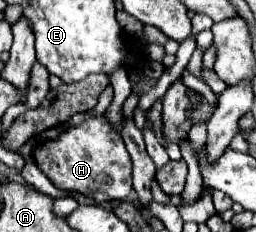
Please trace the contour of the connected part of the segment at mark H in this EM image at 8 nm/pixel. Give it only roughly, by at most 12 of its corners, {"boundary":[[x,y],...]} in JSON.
{"boundary":[[106,119],[36,145],[60,189],[126,199],[132,161]]}

